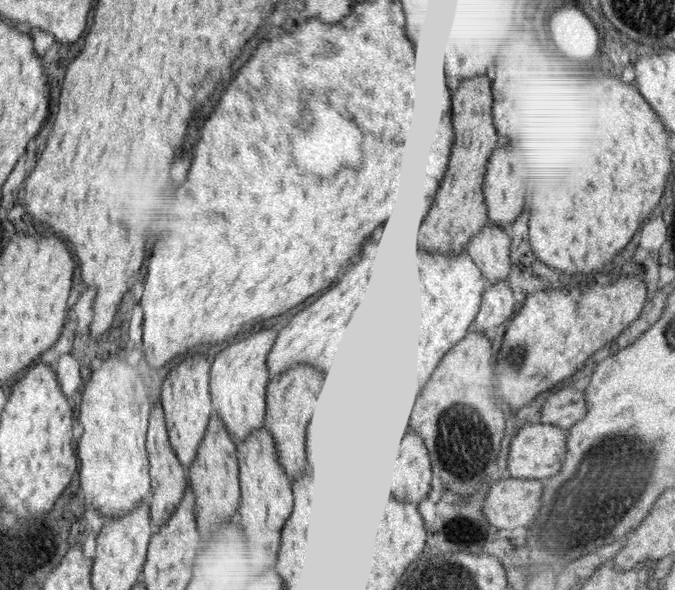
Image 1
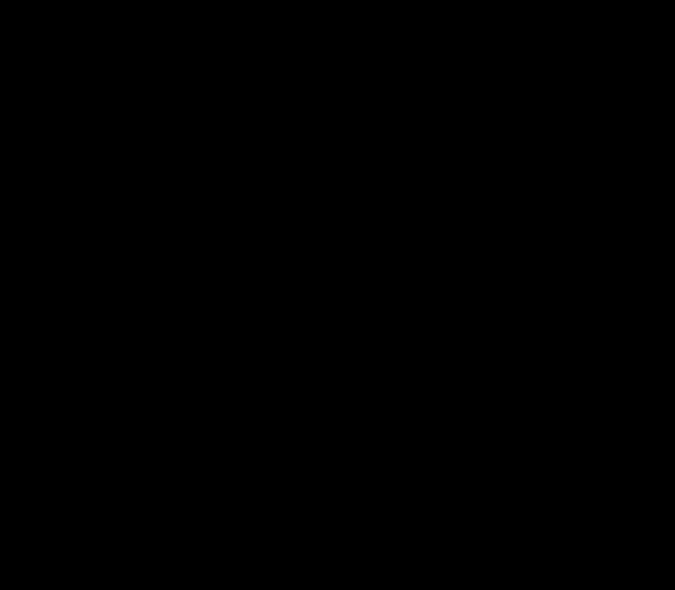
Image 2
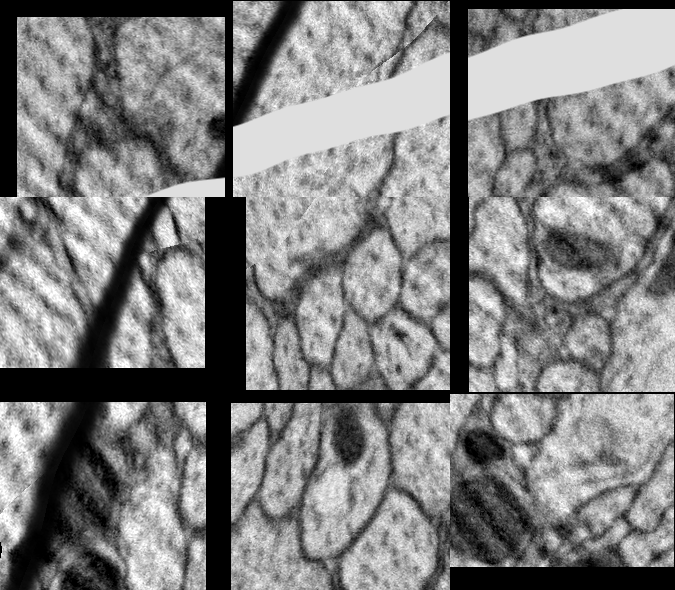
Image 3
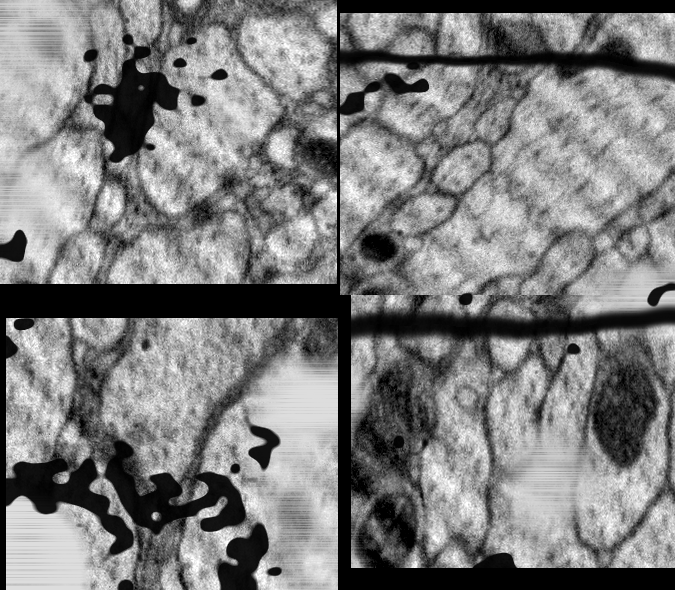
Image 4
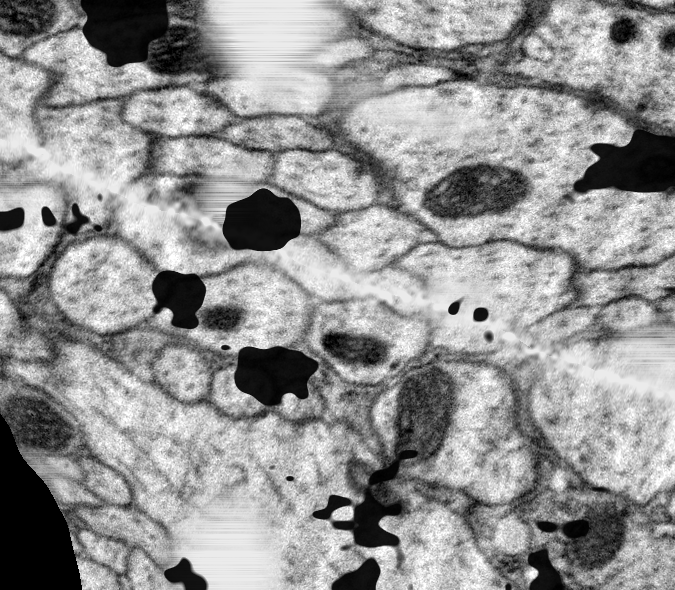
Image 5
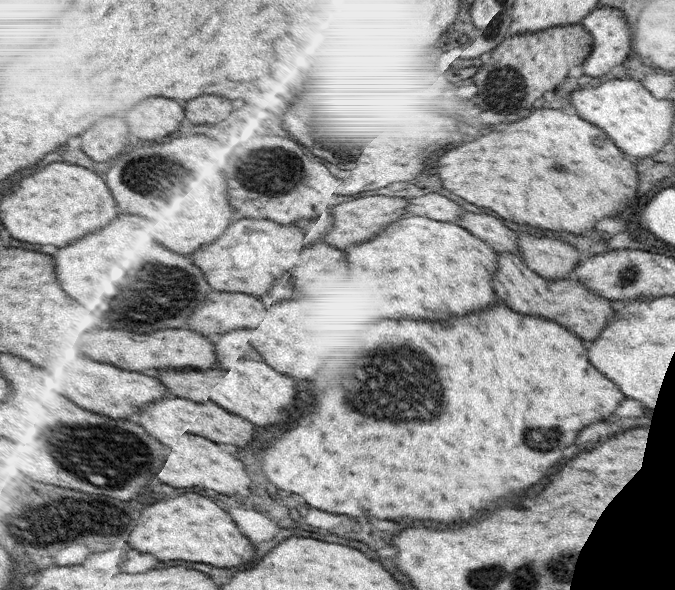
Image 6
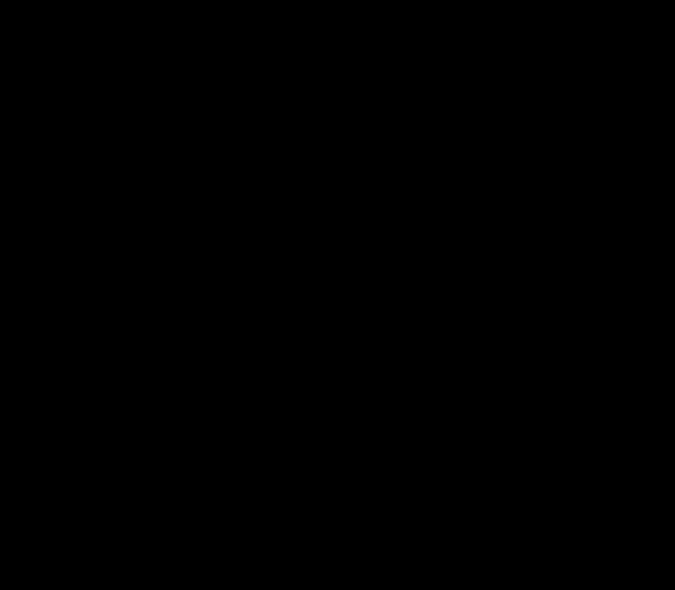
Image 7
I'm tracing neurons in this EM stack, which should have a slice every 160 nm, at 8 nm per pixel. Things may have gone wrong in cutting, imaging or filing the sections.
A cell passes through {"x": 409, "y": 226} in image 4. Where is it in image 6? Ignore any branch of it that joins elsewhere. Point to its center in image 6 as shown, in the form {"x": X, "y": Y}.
{"x": 106, "y": 138}

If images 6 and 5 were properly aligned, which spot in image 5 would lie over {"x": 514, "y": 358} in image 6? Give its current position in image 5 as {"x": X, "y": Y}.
{"x": 632, "y": 221}

